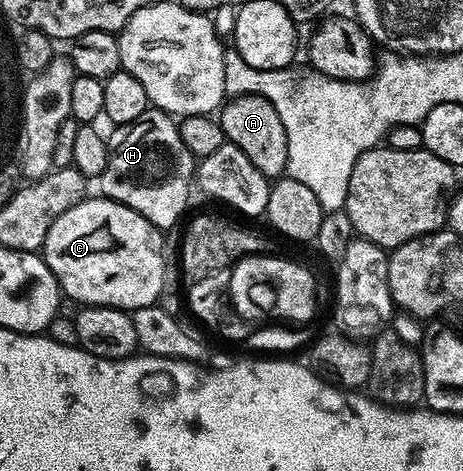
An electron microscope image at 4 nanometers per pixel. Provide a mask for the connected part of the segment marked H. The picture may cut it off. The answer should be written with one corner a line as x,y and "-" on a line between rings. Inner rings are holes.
149,107
132,124
122,124
111,129
107,137
108,160
106,170
98,177
105,197
130,206
161,230
175,229
176,219
188,208
188,195
194,192
194,173
197,157
186,150
182,142
179,123
159,108

